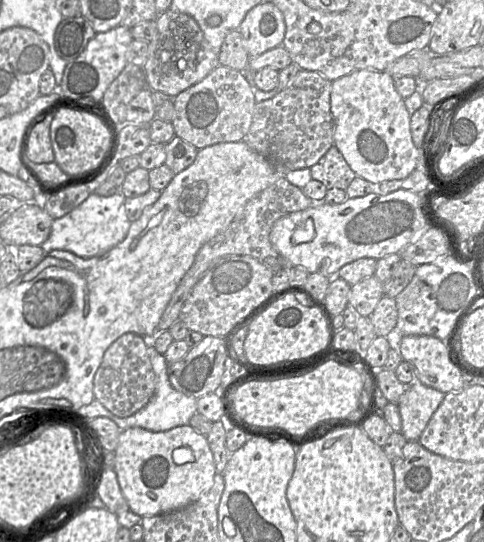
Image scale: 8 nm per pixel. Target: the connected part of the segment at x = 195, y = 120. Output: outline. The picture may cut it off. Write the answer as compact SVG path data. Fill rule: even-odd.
M218 65L203 80L179 93L174 100L172 125L175 135L198 150L221 142L245 139L252 124L255 98L244 76L238 71Z

